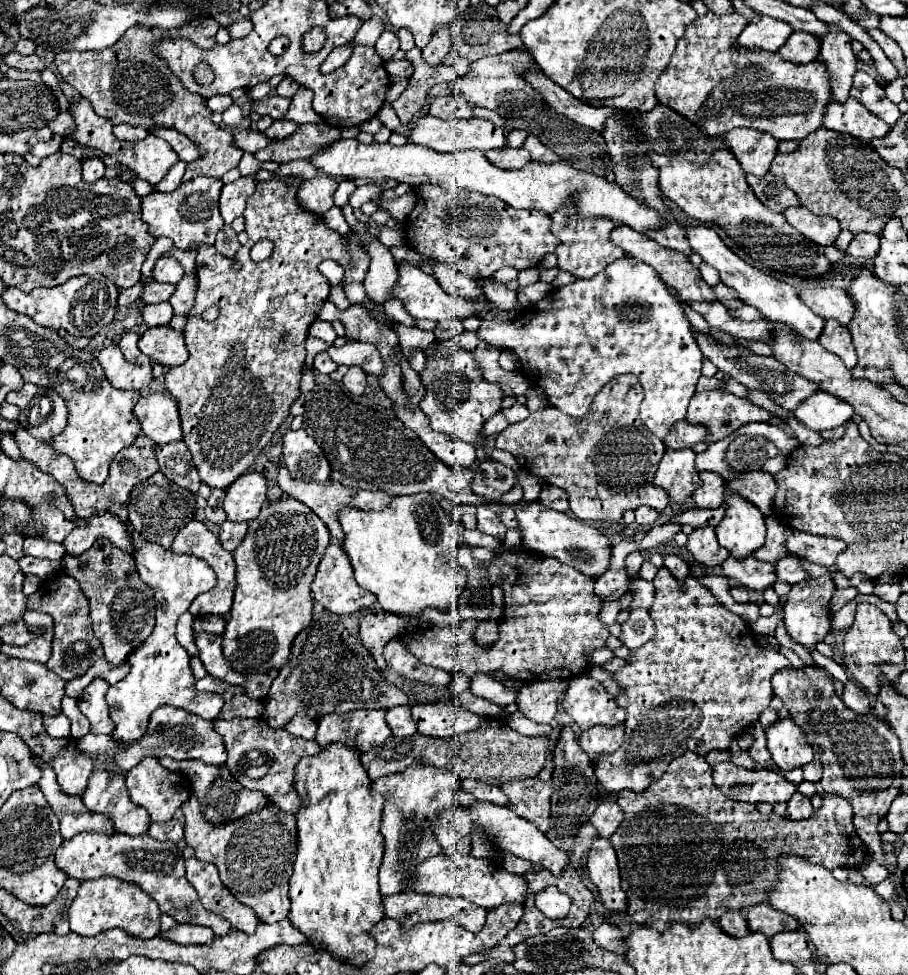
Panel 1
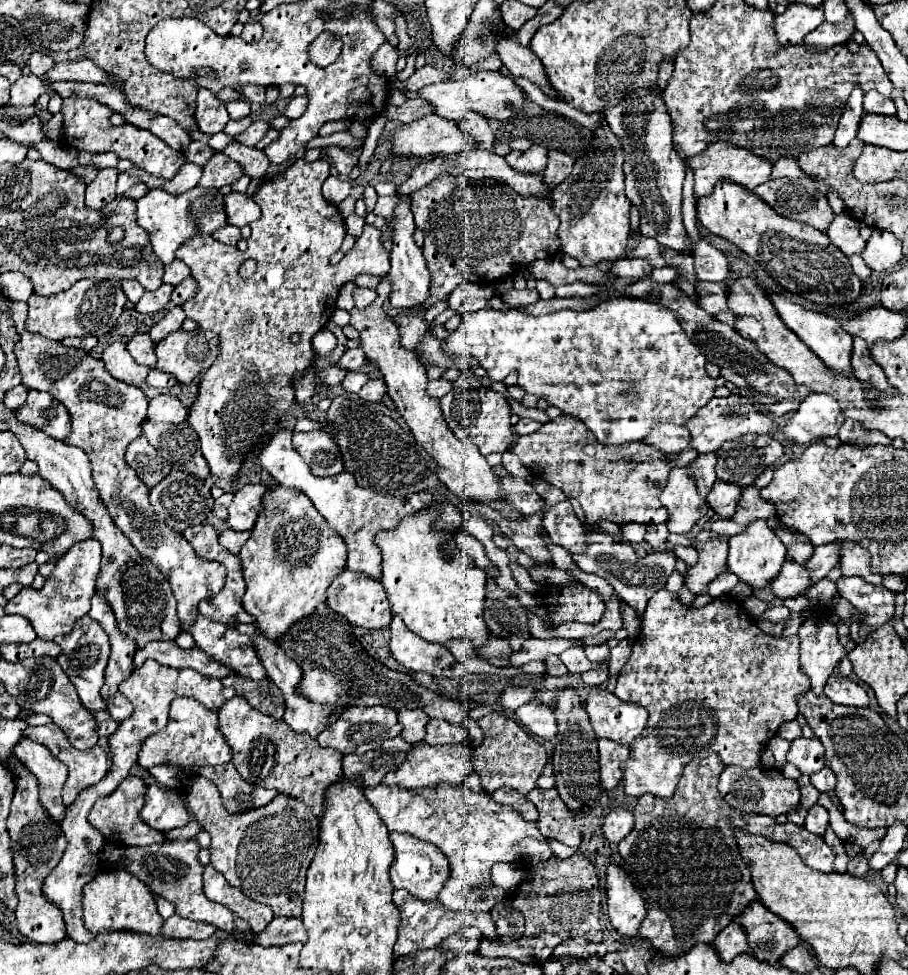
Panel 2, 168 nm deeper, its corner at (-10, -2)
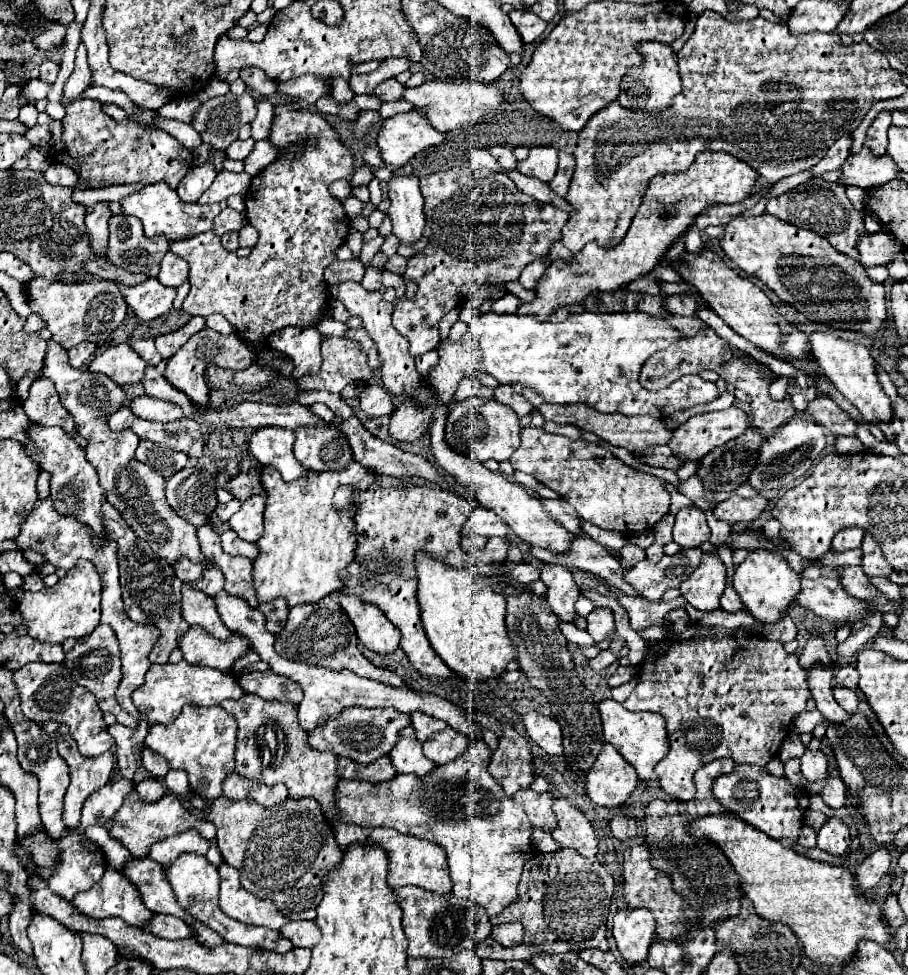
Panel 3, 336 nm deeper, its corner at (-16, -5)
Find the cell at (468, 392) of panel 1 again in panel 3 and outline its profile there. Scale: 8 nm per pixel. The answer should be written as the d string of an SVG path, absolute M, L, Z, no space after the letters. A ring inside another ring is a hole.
M470 397L464 401L456 401L450 405L448 411L448 423L446 423L446 443L460 451L474 461L506 461L512 457L512 453L520 445L520 421L512 407L502 405L494 399L482 399L482 397Z

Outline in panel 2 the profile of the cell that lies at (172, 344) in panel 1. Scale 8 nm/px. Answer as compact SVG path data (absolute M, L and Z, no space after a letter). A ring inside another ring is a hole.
M172 332L156 344L156 368L172 374L180 384L190 384L218 356L218 338L214 332Z

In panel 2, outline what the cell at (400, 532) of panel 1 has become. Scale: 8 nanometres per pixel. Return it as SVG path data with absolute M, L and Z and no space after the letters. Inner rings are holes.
M434 510L406 516L396 530L378 532L376 544L382 550L382 584L388 594L392 614L402 616L404 624L420 638L446 646L450 640L470 640L478 650L490 640L484 622L486 572L464 556L452 532L432 532Z

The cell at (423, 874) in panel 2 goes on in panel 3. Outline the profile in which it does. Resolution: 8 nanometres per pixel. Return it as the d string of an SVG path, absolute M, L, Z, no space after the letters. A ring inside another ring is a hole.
M338 823L334 827L336 833L336 843L344 849L350 843L380 843L390 857L388 865L388 885L392 889L400 889L406 885L416 885L426 891L438 893L438 895L448 895L450 893L450 877L448 877L448 865L446 865L446 851L430 841L402 835L396 829L370 829L370 827L360 827L356 823Z

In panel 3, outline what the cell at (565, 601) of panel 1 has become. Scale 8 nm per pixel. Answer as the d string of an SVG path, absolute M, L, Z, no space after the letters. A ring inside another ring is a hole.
M596 607L588 617L589 634L596 643L602 642L614 631L614 613L610 609Z

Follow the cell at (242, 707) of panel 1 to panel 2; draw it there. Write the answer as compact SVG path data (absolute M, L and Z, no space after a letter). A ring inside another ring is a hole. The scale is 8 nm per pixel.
M228 674L226 678L222 678L222 684L226 688L234 688L236 694L244 696L256 710L270 714L274 718L282 718L284 716L284 700L282 700L282 692L278 692L278 686L270 680L242 680L242 676L234 676Z

